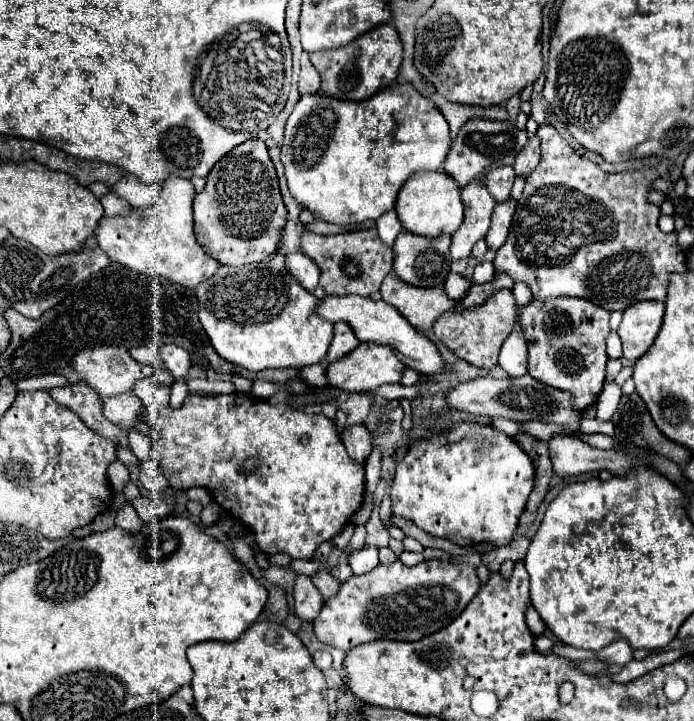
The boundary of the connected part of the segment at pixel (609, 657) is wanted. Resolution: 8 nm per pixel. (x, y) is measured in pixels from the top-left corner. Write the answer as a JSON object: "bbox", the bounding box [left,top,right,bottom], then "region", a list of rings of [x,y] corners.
{"bbox":[597,639,633,665],"region":[[[619,639],[619,641],[603,647],[597,653],[597,659],[603,661],[603,663],[607,663],[607,665],[615,665],[615,663],[625,665],[625,663],[629,663],[633,659],[633,649],[627,647],[627,641],[621,641]]]}

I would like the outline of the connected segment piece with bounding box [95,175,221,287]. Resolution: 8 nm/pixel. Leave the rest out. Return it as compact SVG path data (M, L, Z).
M169 177L163 183L163 191L147 209L133 209L127 217L103 217L95 231L99 247L111 257L111 261L125 265L141 275L165 277L185 287L197 287L217 273L219 261L209 257L195 241L193 233L193 197L195 187L189 179Z

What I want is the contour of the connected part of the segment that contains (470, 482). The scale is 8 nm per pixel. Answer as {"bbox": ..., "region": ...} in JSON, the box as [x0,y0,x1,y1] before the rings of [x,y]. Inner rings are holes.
{"bbox":[391,419,535,547],"region":[[[475,419],[475,421],[461,421],[461,423],[455,423],[451,429],[445,429],[445,431],[427,431],[421,439],[413,441],[409,451],[405,453],[405,457],[401,459],[401,463],[397,465],[397,473],[395,473],[395,483],[393,483],[393,491],[391,491],[391,507],[393,507],[393,515],[401,515],[401,517],[407,517],[411,521],[415,521],[423,531],[427,531],[429,535],[435,535],[435,537],[445,537],[449,539],[451,543],[457,543],[461,547],[469,547],[469,545],[477,545],[477,543],[495,543],[497,547],[505,547],[511,543],[513,535],[515,535],[515,529],[517,529],[517,523],[519,523],[519,517],[521,513],[525,511],[525,505],[527,505],[527,499],[529,499],[529,493],[535,485],[535,465],[531,461],[531,457],[527,457],[527,453],[523,453],[523,449],[519,449],[519,443],[505,435],[503,431],[495,429],[491,425],[491,419]]]}

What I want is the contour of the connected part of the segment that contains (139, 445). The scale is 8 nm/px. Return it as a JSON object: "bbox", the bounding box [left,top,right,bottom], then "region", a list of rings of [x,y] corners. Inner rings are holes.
{"bbox":[129,429,151,461],"region":[[[133,429],[133,431],[129,433],[129,443],[131,443],[131,451],[133,451],[133,455],[139,457],[141,461],[151,457],[151,455],[149,455],[149,449],[151,449],[149,439],[147,439],[145,435],[141,435],[137,429]]]}

